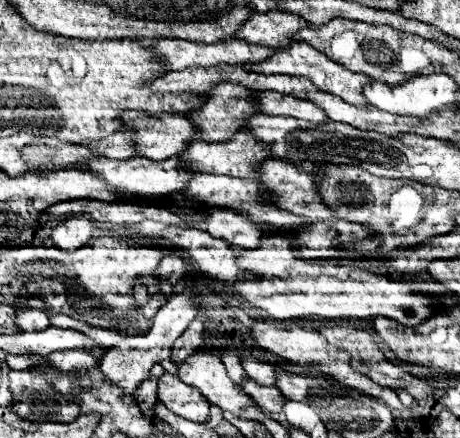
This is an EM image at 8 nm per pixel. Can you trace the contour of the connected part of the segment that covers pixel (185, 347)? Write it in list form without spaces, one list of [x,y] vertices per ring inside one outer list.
[[[184,332],[175,340],[173,356],[177,362],[183,362],[186,357],[192,355],[197,349],[205,346],[202,333],[188,334]]]

